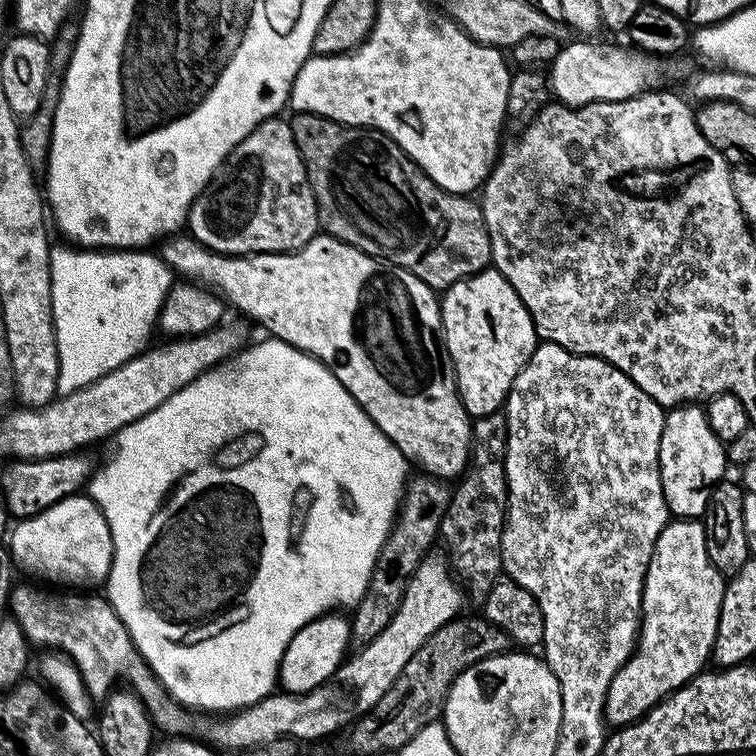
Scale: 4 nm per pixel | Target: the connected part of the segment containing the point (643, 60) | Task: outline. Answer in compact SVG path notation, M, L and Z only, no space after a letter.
M577 40L570 44L565 43L549 70L549 89L551 95L568 107L580 107L594 103L594 101L628 101L632 97L641 96L644 92L655 91L661 84L660 78L666 72L667 64L661 57L649 52L643 52L637 48L610 48L602 44L594 44L592 40Z

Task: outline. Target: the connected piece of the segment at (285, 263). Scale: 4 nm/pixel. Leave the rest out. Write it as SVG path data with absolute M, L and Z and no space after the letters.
M177 234L167 237L159 245L161 248L158 248L158 255L177 277L188 282L199 282L215 290L231 307L233 304L238 311L245 312L252 320L257 320L268 331L265 333L269 337L286 342L324 363L332 371L334 378L338 378L338 382L342 382L342 386L358 402L361 410L371 418L374 426L378 426L378 430L382 430L382 434L390 438L392 445L402 453L409 465L416 467L417 464L420 467L417 469L421 473L434 476L437 480L455 481L464 475L464 469L467 468L472 454L472 420L464 409L464 403L460 401L460 391L456 388L452 359L444 345L444 327L440 317L440 300L437 293L430 286L426 286L426 282L422 282L417 276L407 272L405 268L387 263L375 255L367 256L362 249L355 248L354 245L348 243L347 239L336 240L330 235L318 234L297 252L257 252L251 256L225 256L222 252L212 252L205 248L204 245L193 240L191 235Z

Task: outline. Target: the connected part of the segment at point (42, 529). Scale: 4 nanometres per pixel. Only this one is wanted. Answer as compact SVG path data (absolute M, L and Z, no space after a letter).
M87 495L67 496L37 516L19 521L11 529L11 536L10 555L19 571L21 568L32 576L41 576L44 579L41 581L56 586L103 585L107 581L112 565L110 526L98 505Z

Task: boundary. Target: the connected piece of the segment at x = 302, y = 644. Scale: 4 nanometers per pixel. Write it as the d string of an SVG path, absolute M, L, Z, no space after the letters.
M325 614L317 620L311 620L302 626L290 638L286 650L282 654L278 684L290 696L301 696L330 680L339 670L349 651L348 640L353 639L352 625L344 614Z

